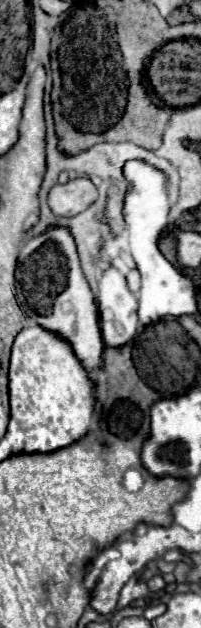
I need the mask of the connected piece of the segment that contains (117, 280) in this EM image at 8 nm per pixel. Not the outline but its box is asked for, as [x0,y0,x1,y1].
[99,267,137,347]

